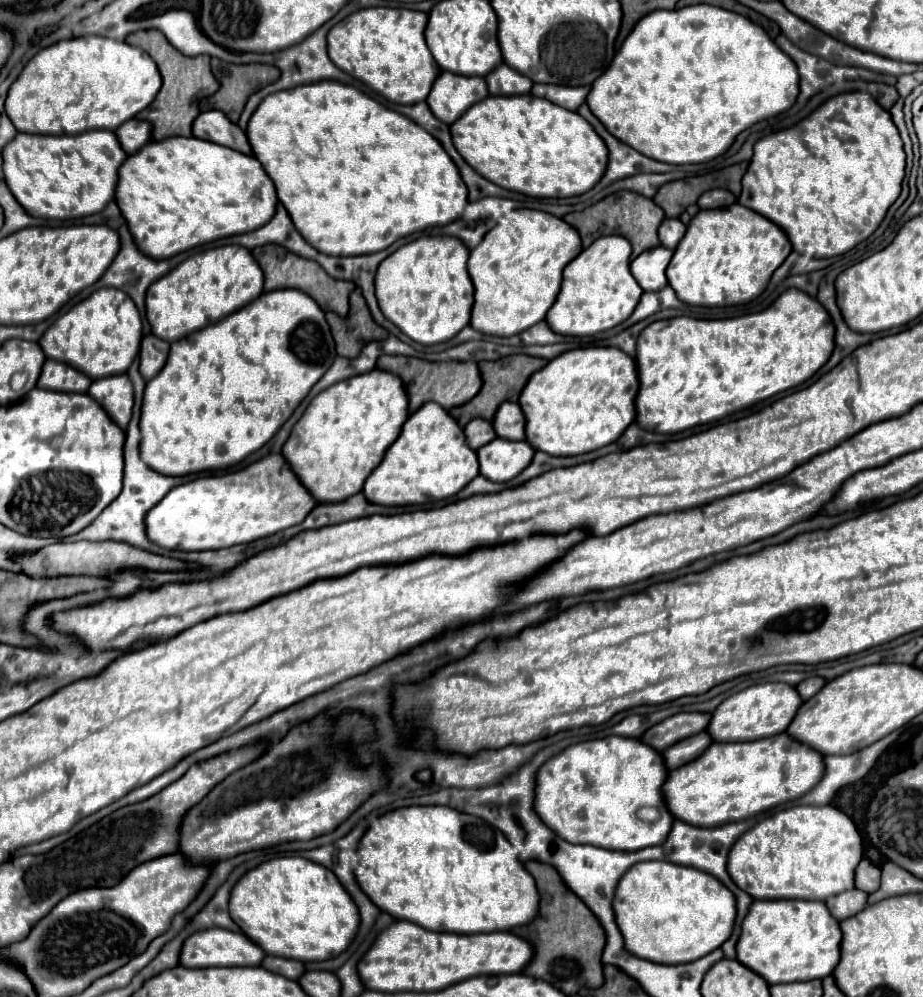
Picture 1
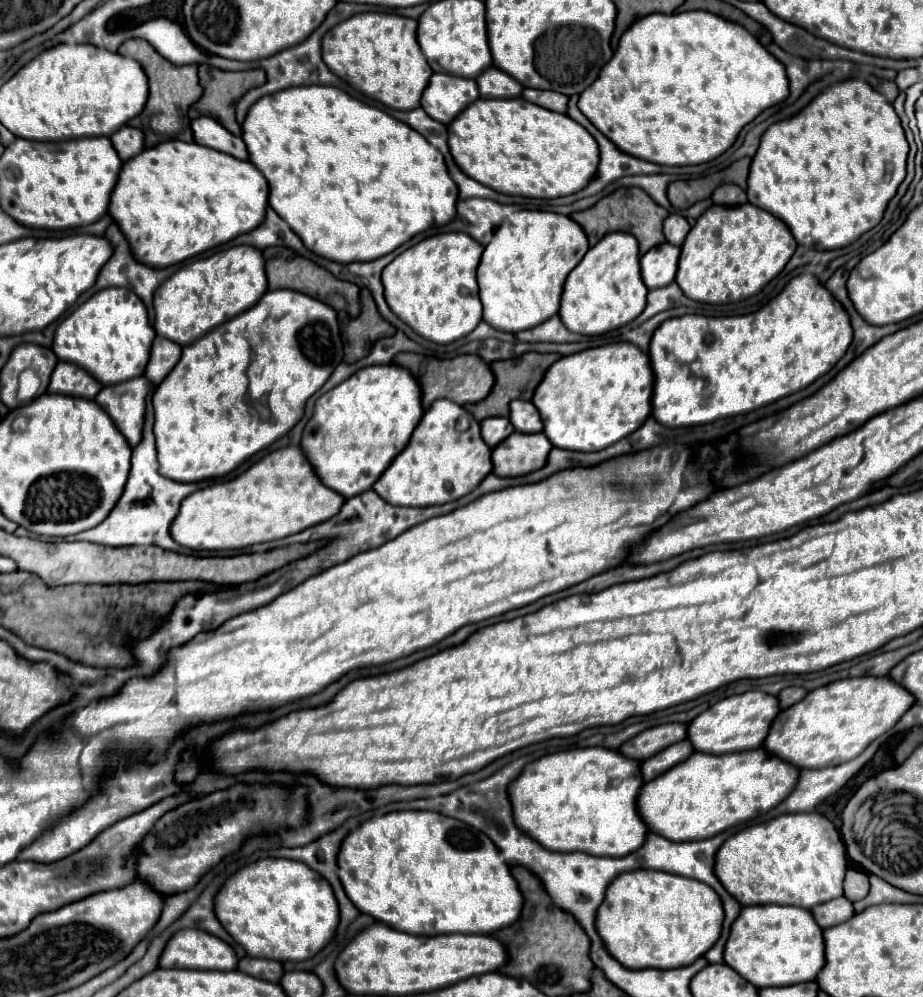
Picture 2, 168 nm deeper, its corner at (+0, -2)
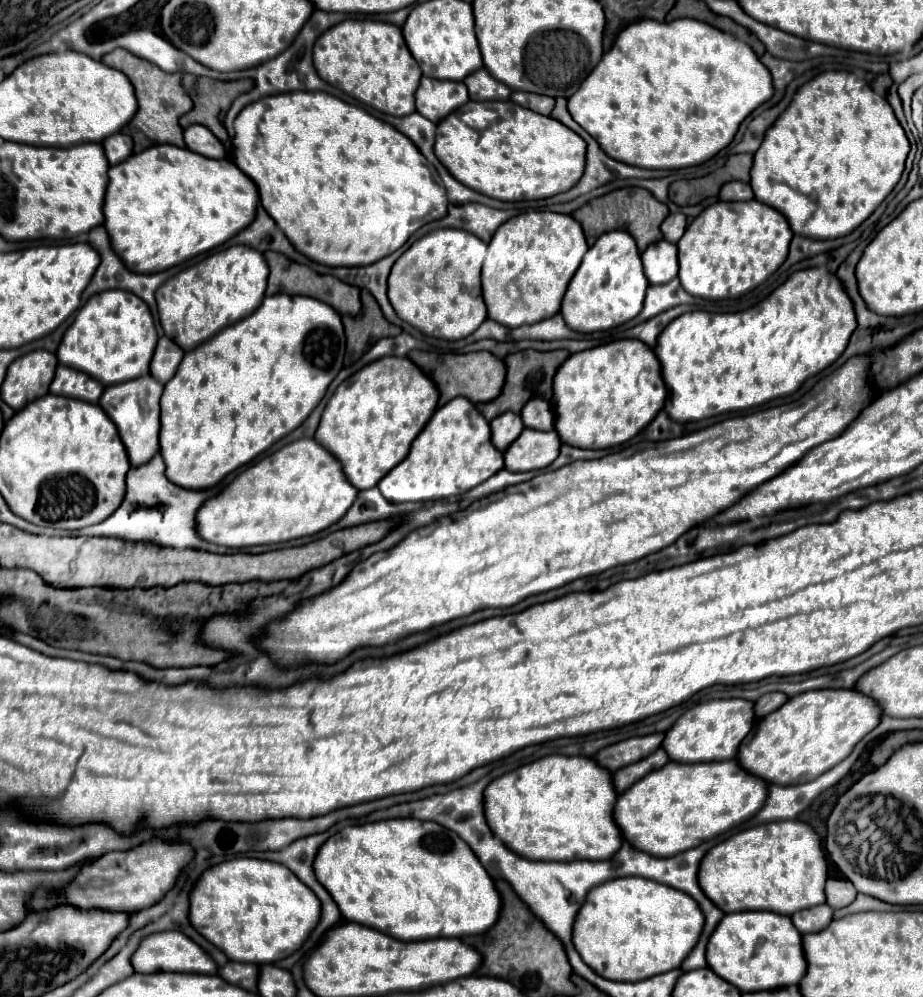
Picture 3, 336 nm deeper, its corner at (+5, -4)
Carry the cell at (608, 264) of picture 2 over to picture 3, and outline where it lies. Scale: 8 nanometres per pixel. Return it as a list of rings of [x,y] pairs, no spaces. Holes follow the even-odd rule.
[[[628,231],[604,233],[586,251],[582,265],[572,277],[562,301],[562,317],[574,331],[580,333],[594,333],[618,327],[634,319],[642,311],[648,285],[650,283],[644,275],[640,251],[632,235]]]

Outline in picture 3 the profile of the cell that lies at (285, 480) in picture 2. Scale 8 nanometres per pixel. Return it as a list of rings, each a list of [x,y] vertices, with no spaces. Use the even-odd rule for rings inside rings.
[[[298,439],[242,471],[228,487],[198,509],[198,533],[226,547],[282,543],[314,535],[336,521],[356,501],[358,489],[348,483],[340,461],[316,439]]]

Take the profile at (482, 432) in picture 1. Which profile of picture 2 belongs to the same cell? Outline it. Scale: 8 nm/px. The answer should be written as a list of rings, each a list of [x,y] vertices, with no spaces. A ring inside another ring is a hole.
[[[489,417],[481,421],[481,437],[489,447],[495,447],[511,433],[513,433],[513,425],[509,423],[507,417]]]

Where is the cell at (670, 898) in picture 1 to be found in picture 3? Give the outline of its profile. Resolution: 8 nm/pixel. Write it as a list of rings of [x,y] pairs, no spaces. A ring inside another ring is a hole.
[[[620,877],[606,881],[588,893],[572,925],[572,943],[580,957],[584,957],[584,963],[592,965],[600,977],[610,981],[642,981],[652,975],[678,969],[696,945],[702,927],[704,915],[690,895],[650,879]]]

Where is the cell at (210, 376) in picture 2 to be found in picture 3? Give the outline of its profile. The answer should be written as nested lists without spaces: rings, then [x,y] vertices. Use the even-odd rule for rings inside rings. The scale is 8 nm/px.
[[[272,295],[264,297],[264,303],[246,319],[186,351],[160,399],[160,453],[168,479],[184,489],[214,487],[228,473],[250,463],[272,443],[300,427],[344,367],[344,343],[340,315],[330,305],[304,295]]]

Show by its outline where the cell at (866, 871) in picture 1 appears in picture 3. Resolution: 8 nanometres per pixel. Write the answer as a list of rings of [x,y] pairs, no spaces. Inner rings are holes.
[[[828,879],[824,891],[826,891],[826,905],[830,905],[832,909],[846,907],[856,897],[856,889],[848,879]]]

